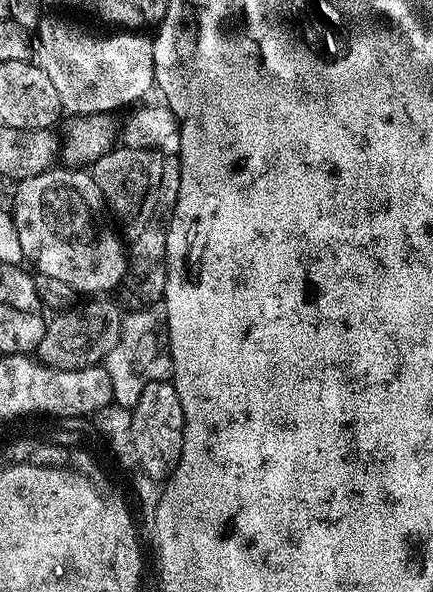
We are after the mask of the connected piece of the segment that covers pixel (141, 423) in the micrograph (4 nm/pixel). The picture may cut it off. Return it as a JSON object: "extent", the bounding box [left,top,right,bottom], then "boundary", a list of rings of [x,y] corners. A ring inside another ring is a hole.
{"extent":[131,381,184,483],"boundary":[[[173,381],[153,382],[144,388],[144,392],[140,392],[140,400],[136,400],[132,408],[131,436],[140,456],[140,464],[151,483],[165,483],[174,473],[184,444],[184,408]]]}

